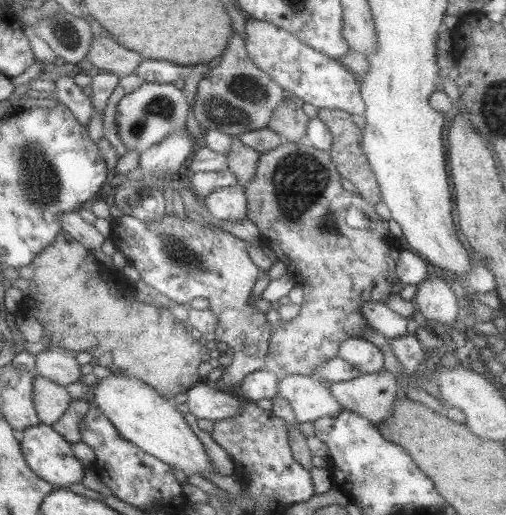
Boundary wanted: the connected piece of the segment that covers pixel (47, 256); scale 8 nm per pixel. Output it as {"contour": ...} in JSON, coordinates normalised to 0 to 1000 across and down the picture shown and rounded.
{"contour":[[[126,447],[111,454],[109,468],[73,493],[59,515],[65,518],[65,538],[55,544],[53,563],[43,569],[34,608],[45,617],[67,617],[81,633],[83,649],[97,649],[103,672],[138,685],[172,682],[184,705],[208,711],[221,724],[273,734],[336,779],[393,742],[395,703],[421,701],[423,678],[401,662],[383,662],[362,625],[346,621],[344,610],[324,594],[271,586],[259,575],[259,563],[229,559],[219,550],[219,528],[200,520],[178,487]]]}

